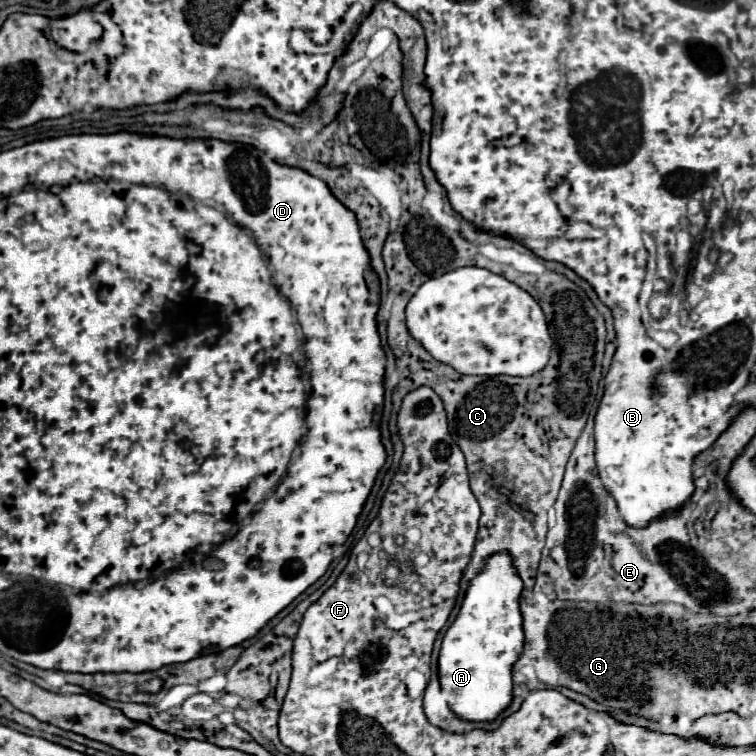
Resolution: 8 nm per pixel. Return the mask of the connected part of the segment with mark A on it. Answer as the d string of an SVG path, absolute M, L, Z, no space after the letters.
M509 554L491 556L485 562L485 572L481 572L475 580L471 580L459 616L443 638L439 654L441 690L449 702L449 708L453 708L453 712L457 712L457 716L461 716L463 720L493 720L511 702L511 688L513 688L511 666L523 650L523 626L519 612L521 588L523 582L517 576L517 572L513 572L511 556Z

